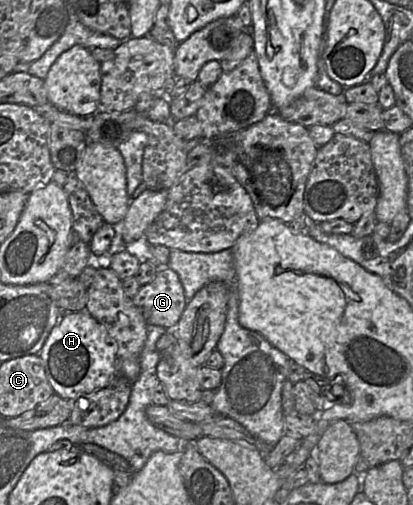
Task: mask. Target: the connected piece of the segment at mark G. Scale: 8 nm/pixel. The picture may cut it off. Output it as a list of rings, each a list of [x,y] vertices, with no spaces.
[[[169,268],[157,272],[151,283],[141,286],[132,301],[148,325],[165,329],[176,327],[187,304],[180,278]]]

